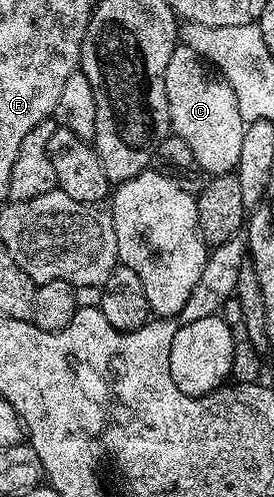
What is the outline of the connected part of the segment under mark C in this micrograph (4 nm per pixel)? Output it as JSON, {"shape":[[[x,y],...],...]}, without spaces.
{"shape":[[[179,44],[170,57],[166,95],[173,134],[185,139],[199,165],[210,175],[233,172],[239,163],[246,122],[241,119],[233,89],[212,74],[203,58],[188,45]]]}

